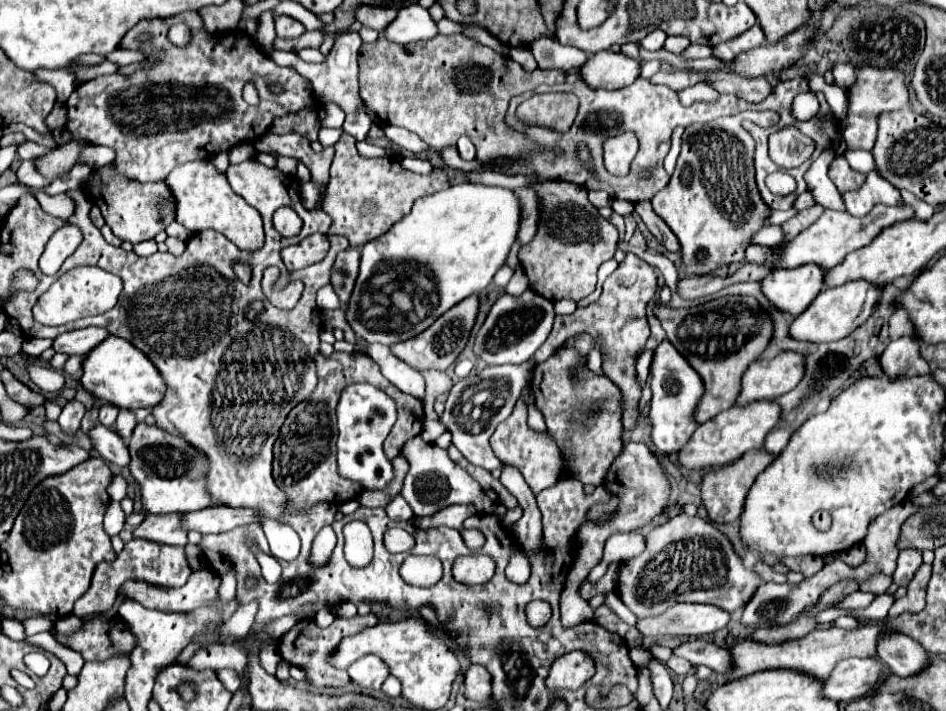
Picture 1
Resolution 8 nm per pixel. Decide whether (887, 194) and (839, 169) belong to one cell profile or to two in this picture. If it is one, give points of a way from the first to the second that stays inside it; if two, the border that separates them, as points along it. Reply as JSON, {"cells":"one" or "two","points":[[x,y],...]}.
{"cells":"two","points":[[842,195],[845,195],[850,191],[858,191],[858,189],[860,189],[860,187],[864,185],[866,176]]}

